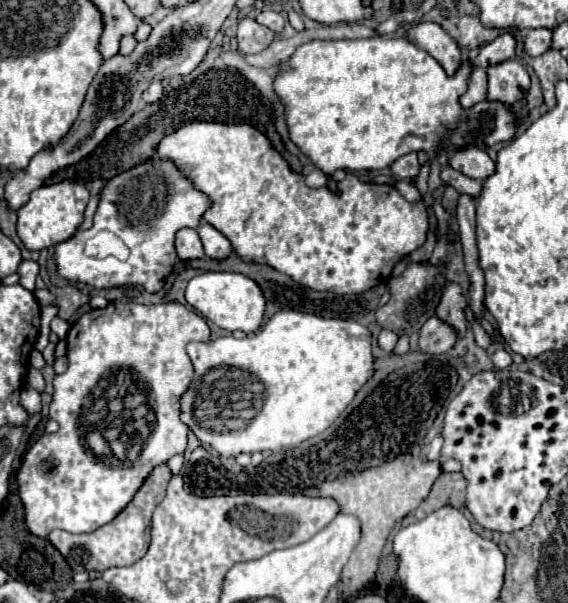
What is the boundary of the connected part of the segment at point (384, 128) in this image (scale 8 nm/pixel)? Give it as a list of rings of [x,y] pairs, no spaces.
[[[369,37],[367,39],[355,39],[355,41],[349,41],[349,39],[343,39],[343,41],[309,41],[305,45],[301,45],[295,55],[289,59],[289,65],[293,67],[291,73],[281,73],[277,75],[275,79],[275,91],[277,95],[285,101],[285,107],[287,107],[287,125],[289,125],[289,133],[291,133],[291,141],[325,173],[325,175],[331,175],[335,169],[349,169],[349,171],[361,171],[361,170],[380,170],[383,167],[389,167],[395,159],[399,159],[401,155],[407,155],[411,151],[425,151],[425,153],[435,153],[439,149],[439,137],[443,133],[443,129],[447,129],[447,121],[467,121],[469,119],[469,127],[477,127],[479,125],[479,117],[483,113],[489,113],[493,117],[493,123],[491,123],[491,133],[485,137],[485,143],[487,145],[495,145],[495,143],[507,143],[515,137],[517,133],[517,119],[519,115],[515,115],[511,111],[511,107],[507,103],[501,103],[501,101],[489,101],[489,99],[483,99],[479,103],[475,103],[473,107],[465,109],[461,103],[459,103],[459,97],[469,89],[469,77],[471,77],[471,71],[475,69],[473,61],[463,61],[461,67],[449,75],[441,63],[437,59],[433,59],[425,49],[417,47],[415,43],[411,43],[407,37]]]

